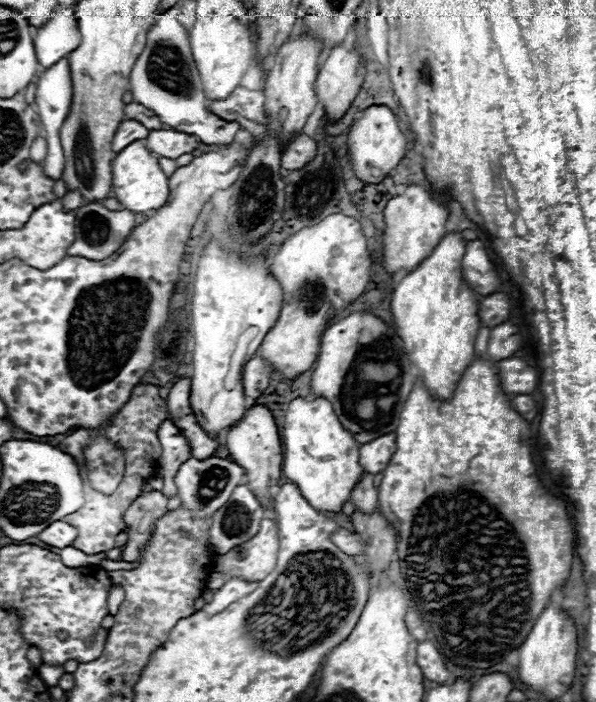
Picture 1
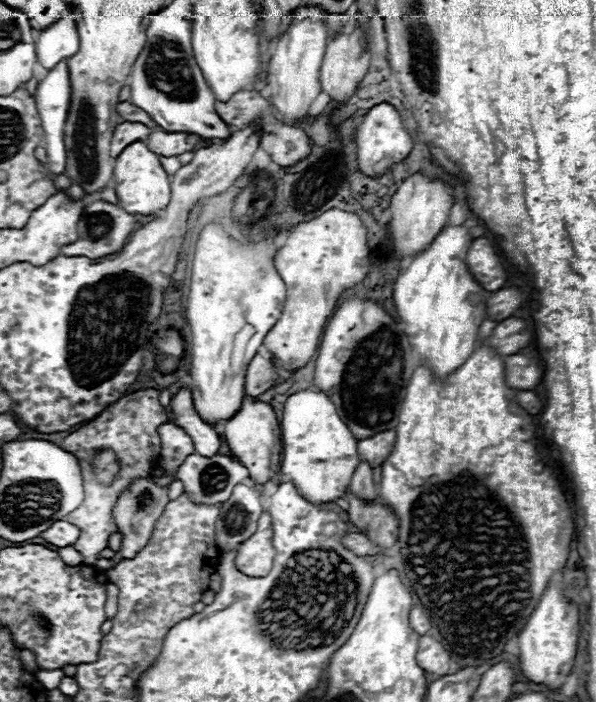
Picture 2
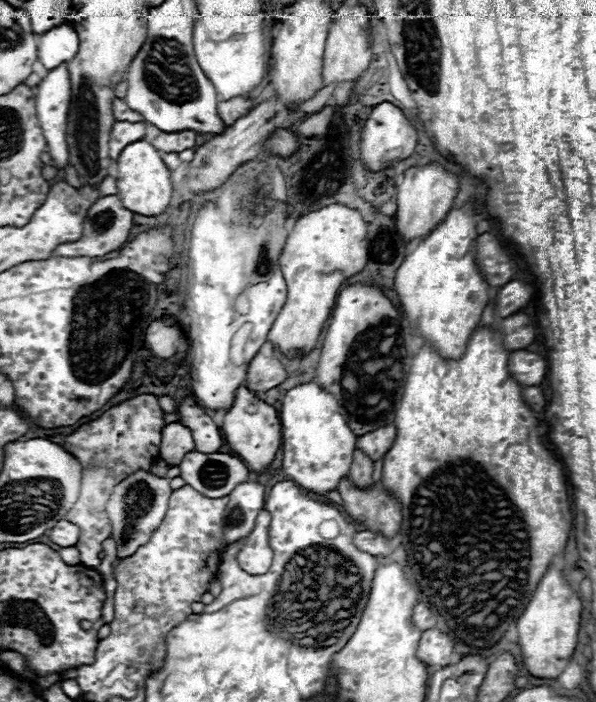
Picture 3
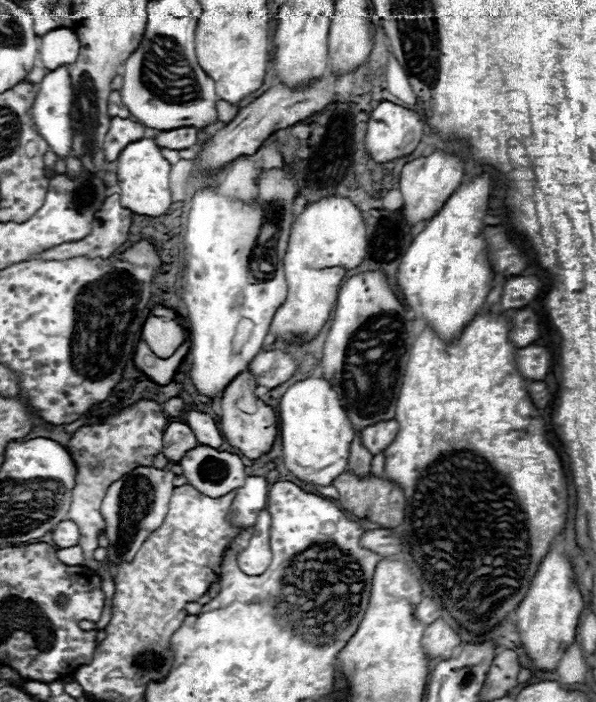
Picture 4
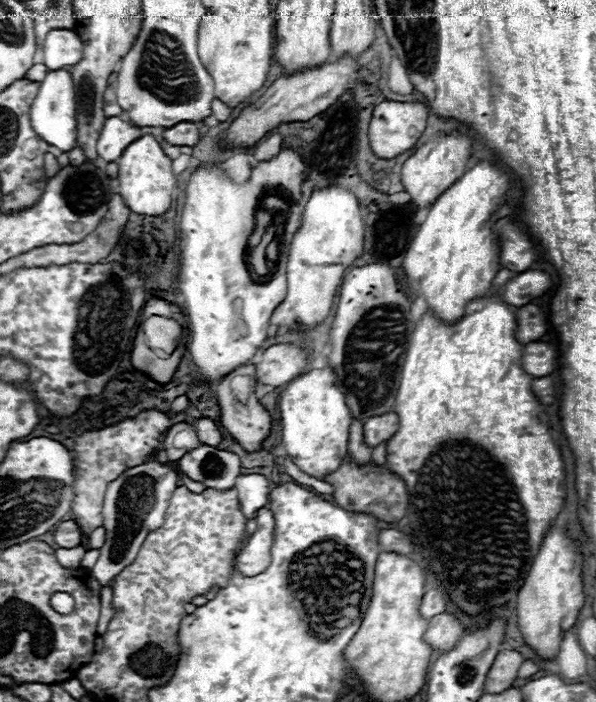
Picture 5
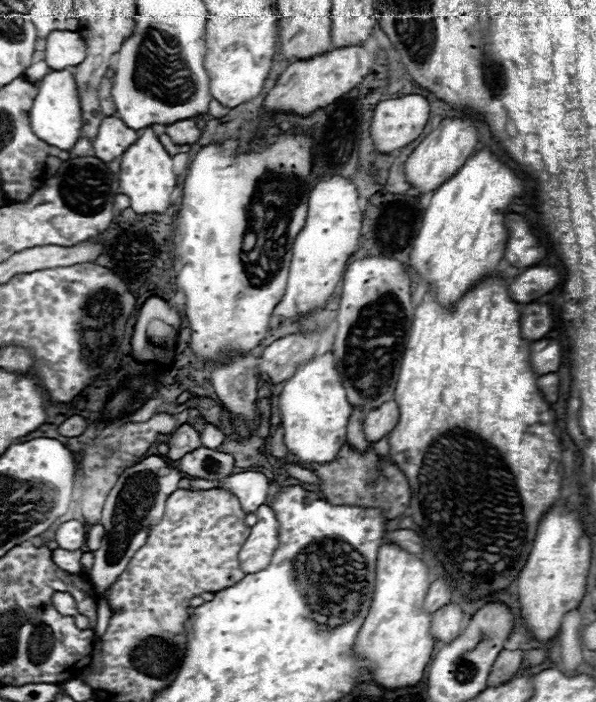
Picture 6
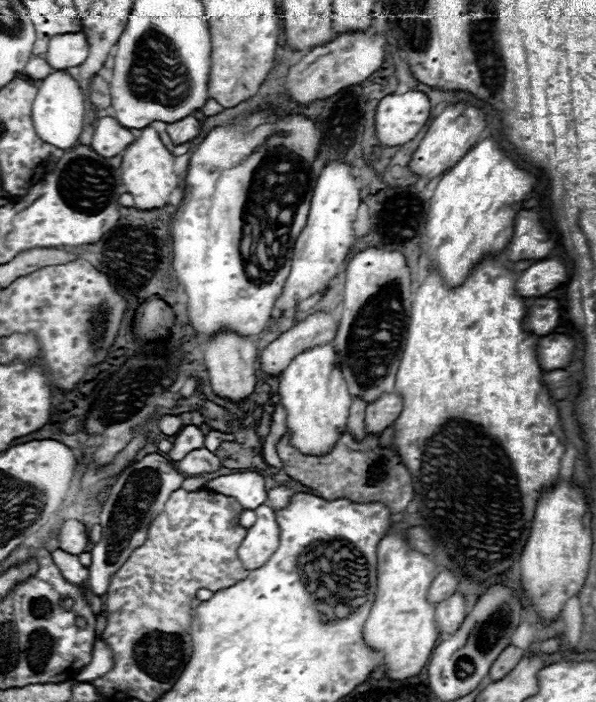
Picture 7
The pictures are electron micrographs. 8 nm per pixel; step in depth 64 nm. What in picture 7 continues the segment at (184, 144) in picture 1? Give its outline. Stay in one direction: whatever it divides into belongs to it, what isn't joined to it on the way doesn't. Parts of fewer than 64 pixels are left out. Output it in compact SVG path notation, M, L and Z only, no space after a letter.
M186 116L174 124L168 124L168 134L174 144L184 144L196 138L200 132L200 122L194 116Z

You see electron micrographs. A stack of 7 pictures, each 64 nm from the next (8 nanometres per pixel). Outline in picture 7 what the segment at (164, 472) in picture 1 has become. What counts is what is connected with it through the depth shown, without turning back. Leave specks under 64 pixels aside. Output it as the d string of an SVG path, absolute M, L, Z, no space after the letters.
M184 426L176 436L174 436L174 444L172 450L168 452L170 460L182 460L188 452L202 448L204 446L204 434L200 428L196 426Z

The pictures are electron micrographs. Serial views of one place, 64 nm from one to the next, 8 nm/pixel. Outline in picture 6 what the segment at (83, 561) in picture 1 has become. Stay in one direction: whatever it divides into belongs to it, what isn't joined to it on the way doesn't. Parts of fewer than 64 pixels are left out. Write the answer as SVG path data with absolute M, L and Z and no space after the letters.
M58 548L58 550L54 550L54 562L70 574L78 574L78 572L82 572L82 566L80 566L82 554L84 554L82 550L62 550L62 548Z

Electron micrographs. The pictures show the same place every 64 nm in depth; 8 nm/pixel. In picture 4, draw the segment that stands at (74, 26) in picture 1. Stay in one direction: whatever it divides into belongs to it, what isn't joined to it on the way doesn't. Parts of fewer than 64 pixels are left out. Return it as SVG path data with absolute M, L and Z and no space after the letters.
M56 28L40 38L40 58L48 70L56 70L58 66L72 64L78 58L80 42L78 36L70 28Z

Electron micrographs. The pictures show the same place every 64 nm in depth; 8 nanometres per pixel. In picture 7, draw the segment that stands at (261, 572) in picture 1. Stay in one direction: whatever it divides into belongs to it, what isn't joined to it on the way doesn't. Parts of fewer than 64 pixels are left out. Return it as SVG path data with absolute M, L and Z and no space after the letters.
M262 504L254 512L258 520L254 522L254 526L248 528L248 534L238 548L238 558L246 570L256 570L270 560L270 556L278 548L280 534L274 510L270 506Z

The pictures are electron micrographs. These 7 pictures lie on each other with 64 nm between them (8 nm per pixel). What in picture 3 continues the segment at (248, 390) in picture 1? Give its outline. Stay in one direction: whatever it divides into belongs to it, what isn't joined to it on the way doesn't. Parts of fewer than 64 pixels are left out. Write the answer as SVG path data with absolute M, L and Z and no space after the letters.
M256 354L250 362L246 386L256 392L266 392L286 380L286 370L276 358L266 358L262 354Z

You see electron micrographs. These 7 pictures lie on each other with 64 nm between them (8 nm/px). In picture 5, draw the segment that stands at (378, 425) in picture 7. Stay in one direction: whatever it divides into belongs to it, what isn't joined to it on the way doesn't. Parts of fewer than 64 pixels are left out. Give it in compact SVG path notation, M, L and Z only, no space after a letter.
M390 412L386 416L374 416L374 420L364 422L364 440L370 448L376 448L382 442L388 442L398 430L398 416Z

